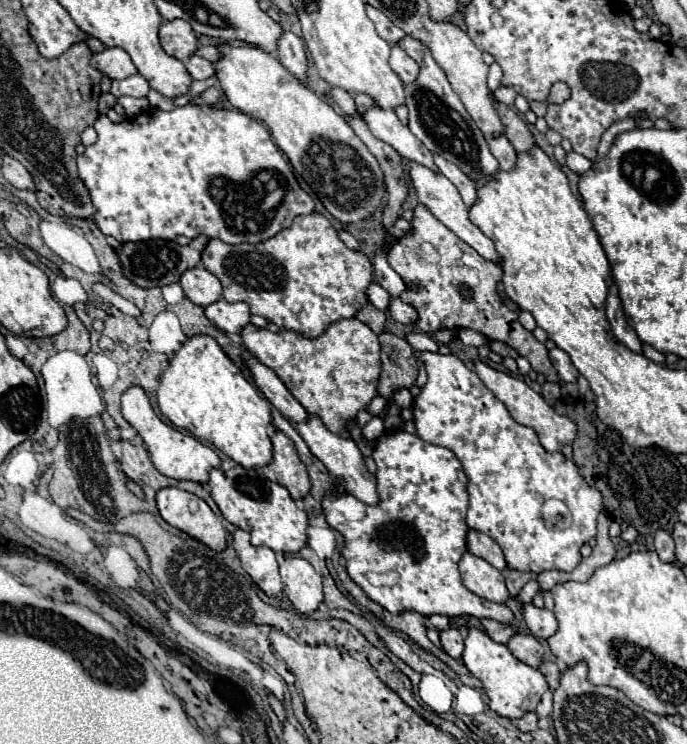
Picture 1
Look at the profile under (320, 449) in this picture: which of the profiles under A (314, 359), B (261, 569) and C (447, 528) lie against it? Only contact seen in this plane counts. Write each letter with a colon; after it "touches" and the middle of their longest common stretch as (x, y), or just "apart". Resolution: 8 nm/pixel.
A: touches (326, 427)
B: apart
C: touches (362, 501)

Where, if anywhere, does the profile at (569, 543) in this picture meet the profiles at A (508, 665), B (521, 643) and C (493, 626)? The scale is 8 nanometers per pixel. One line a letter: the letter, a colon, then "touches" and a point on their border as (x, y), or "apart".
A: apart
B: apart
C: apart

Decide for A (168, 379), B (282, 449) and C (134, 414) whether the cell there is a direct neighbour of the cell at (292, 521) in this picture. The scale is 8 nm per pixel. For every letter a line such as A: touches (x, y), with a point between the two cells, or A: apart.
A: touches (247, 467)
B: touches (280, 485)
C: touches (210, 472)

